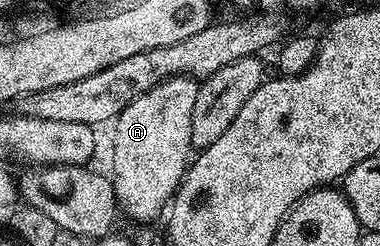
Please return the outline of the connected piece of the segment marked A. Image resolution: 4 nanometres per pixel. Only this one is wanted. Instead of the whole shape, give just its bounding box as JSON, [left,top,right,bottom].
[91,93,186,220]

